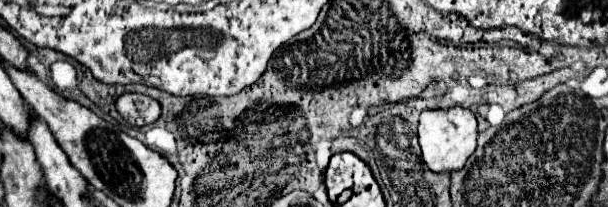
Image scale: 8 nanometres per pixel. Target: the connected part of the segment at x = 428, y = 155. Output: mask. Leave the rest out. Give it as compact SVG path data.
M447 107L447 109L425 109L419 117L419 145L423 151L423 161L435 173L455 171L465 165L469 155L477 147L477 119L465 107Z

